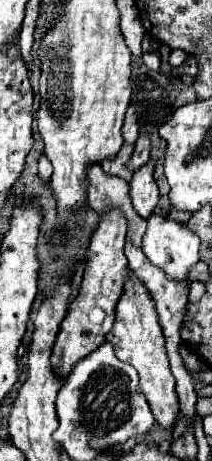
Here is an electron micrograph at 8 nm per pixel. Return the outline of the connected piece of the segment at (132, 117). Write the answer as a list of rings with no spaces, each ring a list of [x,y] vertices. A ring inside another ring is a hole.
[[[129,107],[129,109],[127,109],[127,115],[125,115],[125,123],[123,123],[121,133],[123,133],[123,141],[125,141],[125,143],[129,143],[129,145],[133,145],[133,143],[137,141],[137,137],[139,137],[139,129],[137,129],[137,115],[135,115],[135,109],[133,109],[133,107]]]

